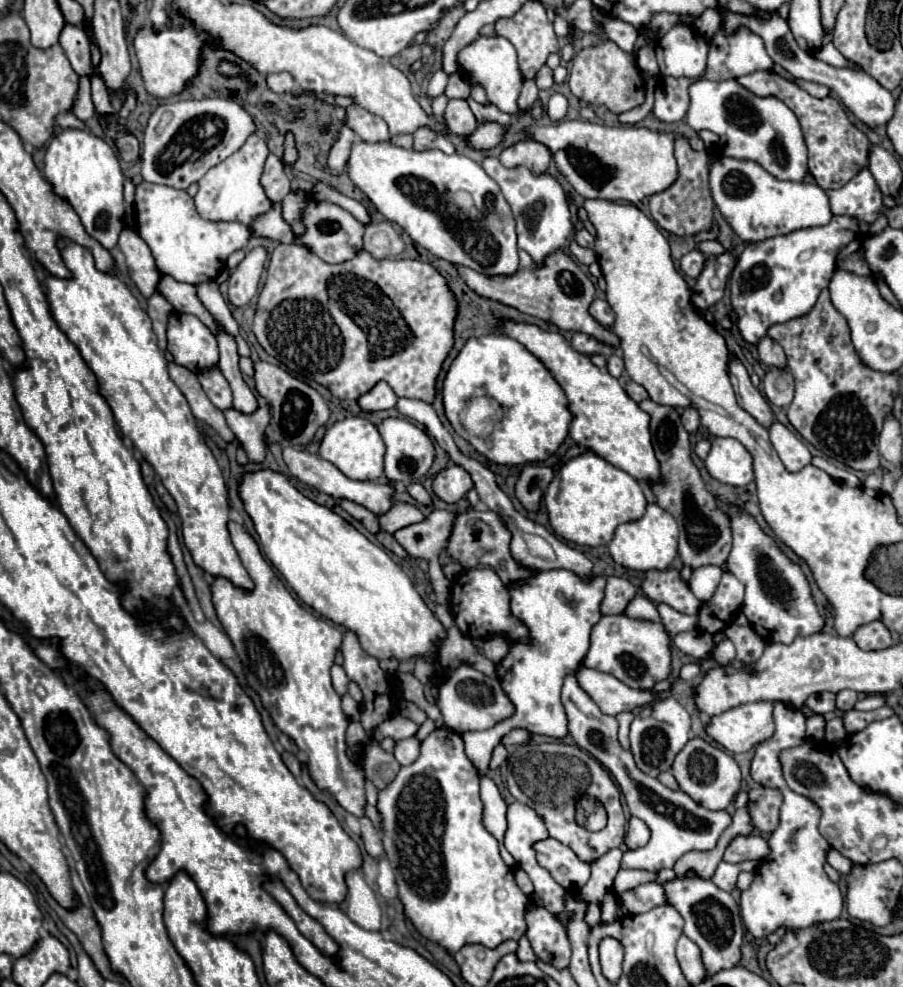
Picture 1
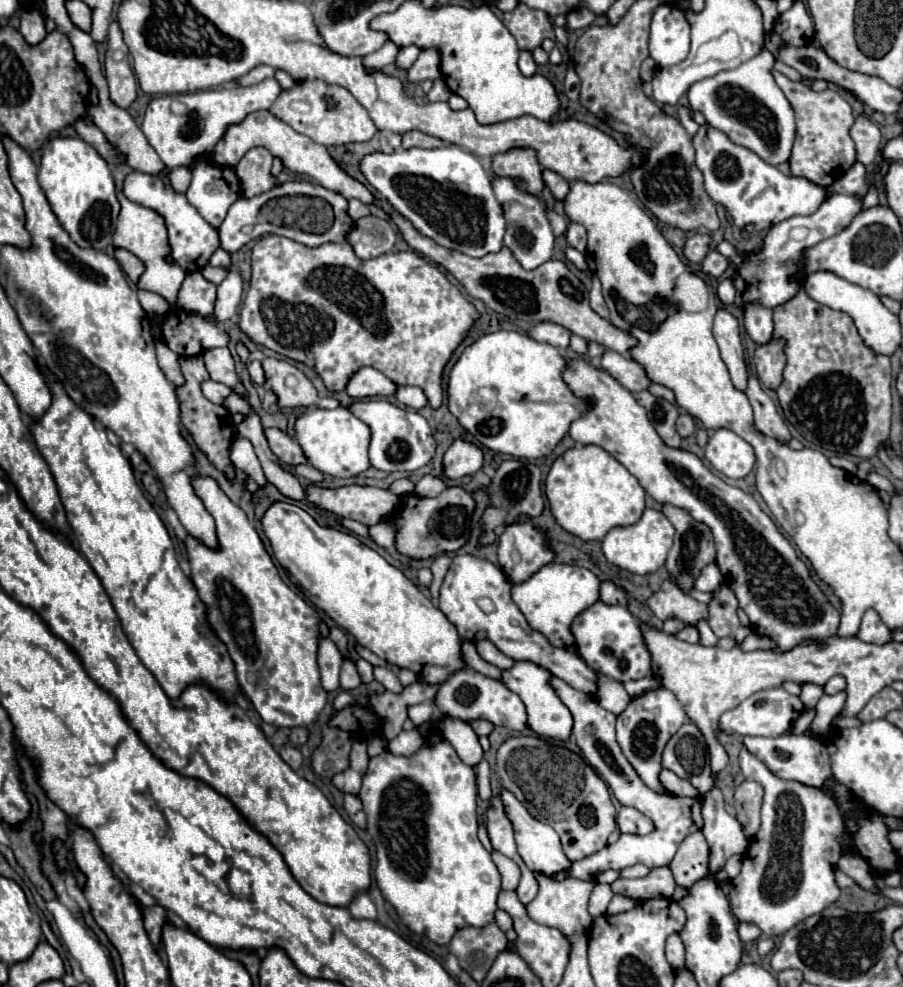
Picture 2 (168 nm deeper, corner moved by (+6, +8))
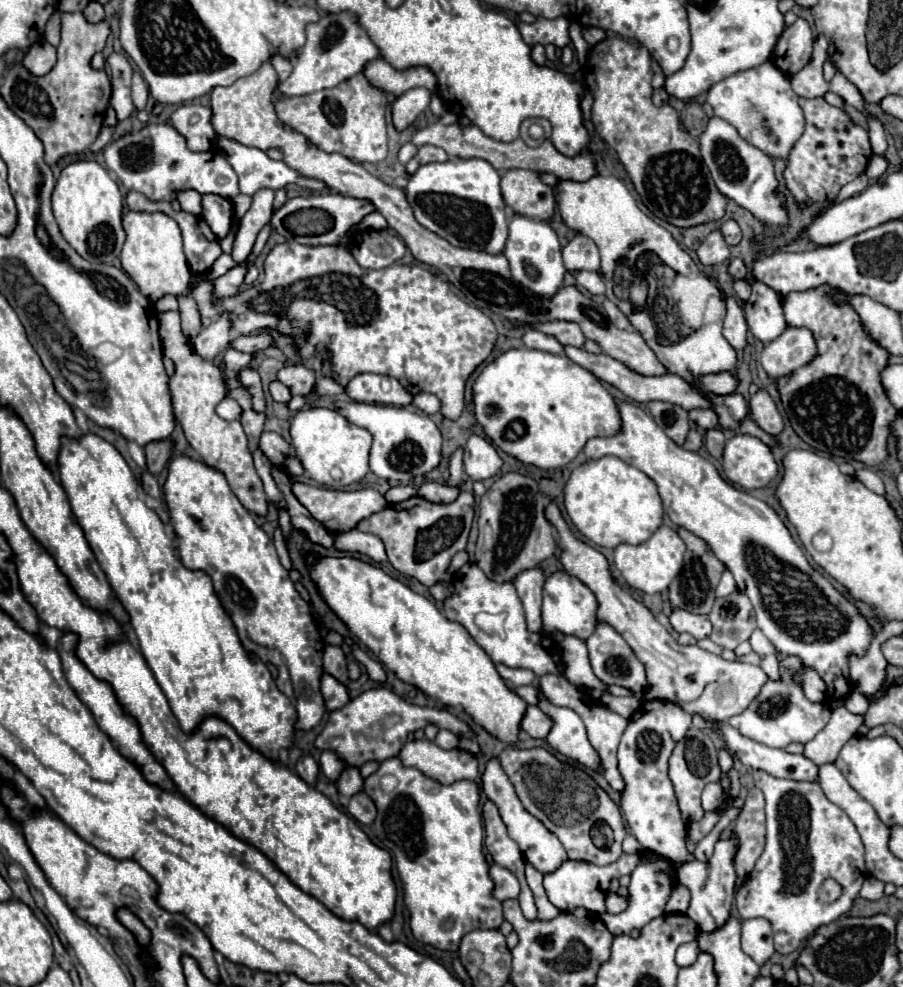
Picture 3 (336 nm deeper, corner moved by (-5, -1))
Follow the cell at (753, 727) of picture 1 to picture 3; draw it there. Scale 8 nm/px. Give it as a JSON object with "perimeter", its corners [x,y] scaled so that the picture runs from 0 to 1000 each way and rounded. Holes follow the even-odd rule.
{"perimeter":[[[873,665],[868,671],[864,671],[866,689],[864,691],[850,689],[850,693],[844,697],[839,707],[822,723],[811,725],[806,734],[811,734],[822,746],[833,748],[842,754],[848,754],[853,758],[870,758],[877,752],[893,754],[895,750],[899,750],[917,734],[919,715],[913,711],[904,713],[893,709],[893,705],[888,703],[888,697],[879,693],[875,687],[875,683],[882,679],[886,679],[886,669],[879,665]]]}

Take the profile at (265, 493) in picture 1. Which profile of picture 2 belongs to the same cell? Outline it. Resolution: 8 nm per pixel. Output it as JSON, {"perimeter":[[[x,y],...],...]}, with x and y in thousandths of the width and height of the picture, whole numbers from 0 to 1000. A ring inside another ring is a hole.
{"perimeter":[[[322,508],[302,510],[296,516],[291,538],[322,591],[417,666],[453,678],[468,692],[480,694],[491,694],[502,682],[517,676],[511,666],[513,647],[502,631],[417,558],[386,540],[353,534],[342,520]]]}

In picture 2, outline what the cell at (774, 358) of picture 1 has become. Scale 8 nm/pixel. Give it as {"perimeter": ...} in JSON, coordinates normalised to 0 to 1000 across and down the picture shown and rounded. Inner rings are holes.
{"perimeter":[[[825,307],[823,313],[823,329],[825,335],[832,339],[832,343],[841,350],[849,348],[856,341],[856,315],[852,311],[845,311],[841,307]]]}

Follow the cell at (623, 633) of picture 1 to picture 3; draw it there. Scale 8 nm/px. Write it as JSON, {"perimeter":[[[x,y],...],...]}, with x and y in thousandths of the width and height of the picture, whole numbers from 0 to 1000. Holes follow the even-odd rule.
{"perimeter":[[[662,630],[658,642],[649,648],[658,683],[671,693],[684,693],[702,699],[707,705],[715,699],[713,673],[704,669],[693,648],[671,630]]]}

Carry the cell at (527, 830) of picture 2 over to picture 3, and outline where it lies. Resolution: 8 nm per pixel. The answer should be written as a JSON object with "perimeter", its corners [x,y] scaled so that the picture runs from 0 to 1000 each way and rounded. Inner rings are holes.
{"perimeter":[[[545,768],[540,774],[538,774],[538,780],[536,780],[536,786],[534,786],[534,800],[540,804],[540,809],[554,819],[554,827],[563,839],[563,845],[567,851],[574,853],[583,873],[587,873],[596,883],[600,886],[607,886],[607,883],[614,883],[616,879],[620,879],[622,873],[629,871],[627,863],[625,863],[625,857],[620,855],[620,851],[607,843],[607,839],[602,839],[602,835],[598,831],[594,831],[594,827],[589,827],[580,817],[578,813],[574,811],[571,802],[569,802],[569,796],[565,794],[563,786],[558,784],[554,772],[549,768]]]}

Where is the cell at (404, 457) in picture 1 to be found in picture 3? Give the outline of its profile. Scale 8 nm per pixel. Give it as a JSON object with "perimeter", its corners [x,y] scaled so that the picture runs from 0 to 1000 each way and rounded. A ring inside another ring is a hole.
{"perimeter":[[[374,405],[370,409],[372,417],[377,417],[381,424],[385,424],[390,430],[405,434],[412,444],[412,456],[410,456],[410,476],[427,486],[434,488],[454,488],[463,482],[470,482],[472,478],[476,478],[478,474],[485,474],[487,466],[489,466],[489,442],[485,432],[470,419],[461,419],[461,417],[452,417],[450,413],[441,413],[441,411],[416,411],[416,409],[399,409],[399,407],[379,407]]]}

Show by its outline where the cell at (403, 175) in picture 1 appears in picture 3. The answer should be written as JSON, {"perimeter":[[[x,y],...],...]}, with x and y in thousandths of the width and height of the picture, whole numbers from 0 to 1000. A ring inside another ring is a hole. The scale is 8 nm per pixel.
{"perimeter":[[[498,160],[489,166],[470,166],[452,178],[447,197],[461,223],[501,249],[540,257],[554,257],[558,253],[563,245],[563,227],[554,197],[554,178],[538,162]]]}

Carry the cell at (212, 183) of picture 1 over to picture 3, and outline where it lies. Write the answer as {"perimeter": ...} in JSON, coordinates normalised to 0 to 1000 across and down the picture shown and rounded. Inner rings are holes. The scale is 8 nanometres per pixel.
{"perimeter":[[[239,197],[224,199],[224,221],[230,225],[233,233],[246,243],[252,239],[259,223],[259,207],[257,203]]]}

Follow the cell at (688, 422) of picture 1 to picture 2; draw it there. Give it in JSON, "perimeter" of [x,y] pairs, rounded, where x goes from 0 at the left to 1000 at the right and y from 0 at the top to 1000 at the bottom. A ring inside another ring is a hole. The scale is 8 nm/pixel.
{"perimeter":[[[759,418],[750,425],[750,437],[754,443],[763,443],[770,439],[770,429],[767,429],[767,422],[763,418]]]}

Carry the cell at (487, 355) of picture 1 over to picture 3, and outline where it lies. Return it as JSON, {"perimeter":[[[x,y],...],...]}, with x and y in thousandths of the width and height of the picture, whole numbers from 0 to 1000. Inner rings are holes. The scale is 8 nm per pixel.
{"perimeter":[[[567,353],[536,371],[523,391],[523,405],[525,424],[538,442],[547,448],[547,452],[580,470],[589,470],[602,476],[622,474],[633,468],[647,454],[649,446],[658,442],[678,442],[687,436],[687,419],[680,403],[656,377],[629,365],[625,359],[609,359],[589,353]]]}

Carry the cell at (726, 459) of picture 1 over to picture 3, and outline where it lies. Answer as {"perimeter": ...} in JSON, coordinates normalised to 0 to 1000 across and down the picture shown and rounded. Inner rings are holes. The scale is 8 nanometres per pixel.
{"perimeter":[[[815,440],[804,448],[800,474],[806,487],[821,496],[846,494],[862,478],[855,456],[828,440]]]}

